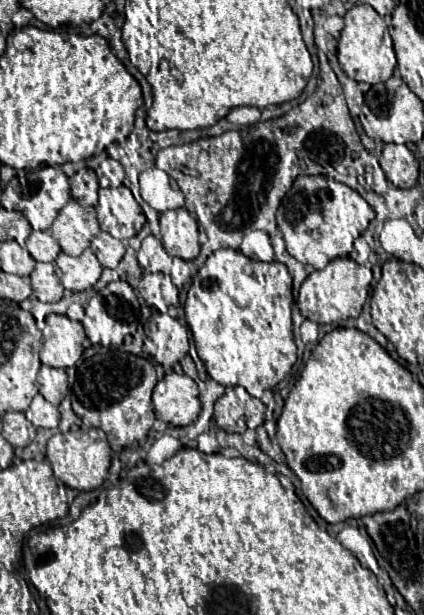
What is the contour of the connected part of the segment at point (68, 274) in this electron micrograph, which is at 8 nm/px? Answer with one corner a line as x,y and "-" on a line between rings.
90,248
84,250
78,258
60,252
56,258
56,264
62,270
64,288
72,292
82,292
92,288
102,274
102,266

